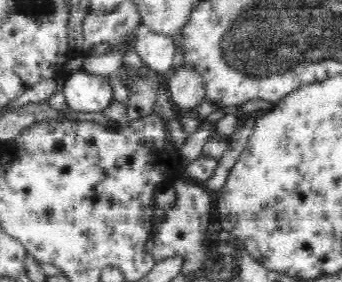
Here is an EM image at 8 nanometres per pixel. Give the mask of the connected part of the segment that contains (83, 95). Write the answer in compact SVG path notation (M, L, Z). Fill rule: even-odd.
M85 69L67 72L61 88L69 108L83 113L103 113L115 99L108 78L94 76Z

